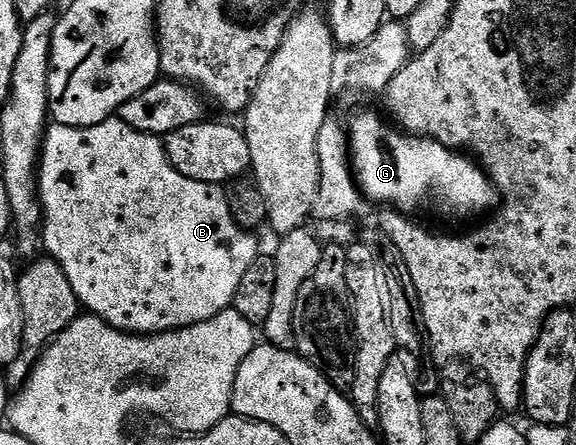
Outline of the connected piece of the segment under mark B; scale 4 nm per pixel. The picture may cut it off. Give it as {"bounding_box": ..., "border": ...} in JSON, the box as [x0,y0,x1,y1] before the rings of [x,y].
{"bounding_box":[39,116,259,334],"border":[[[117,116],[94,126],[53,124],[46,129],[39,163],[39,197],[43,215],[43,225],[40,227],[42,230],[39,230],[39,234],[43,239],[44,253],[61,265],[67,280],[71,280],[71,288],[75,288],[75,296],[92,317],[101,318],[115,329],[128,334],[165,334],[168,330],[178,330],[194,326],[196,322],[206,322],[211,320],[211,316],[230,309],[235,292],[239,288],[239,280],[243,280],[243,272],[247,272],[247,268],[251,268],[251,264],[259,256],[254,235],[241,229],[233,219],[224,189],[220,185],[191,180],[180,174],[169,163],[165,143],[158,135],[139,132],[123,124]]]}

